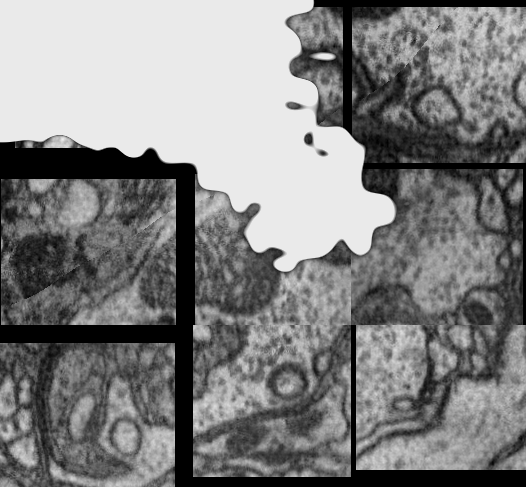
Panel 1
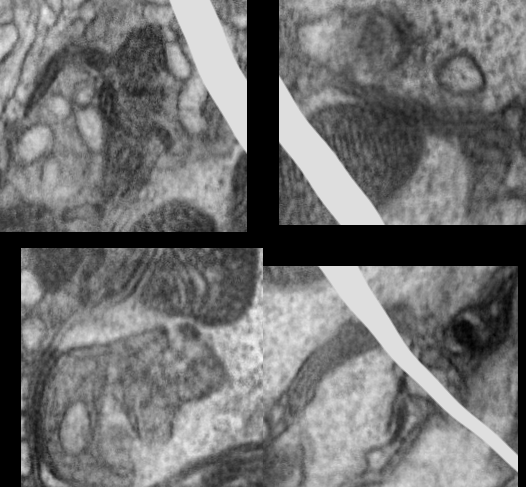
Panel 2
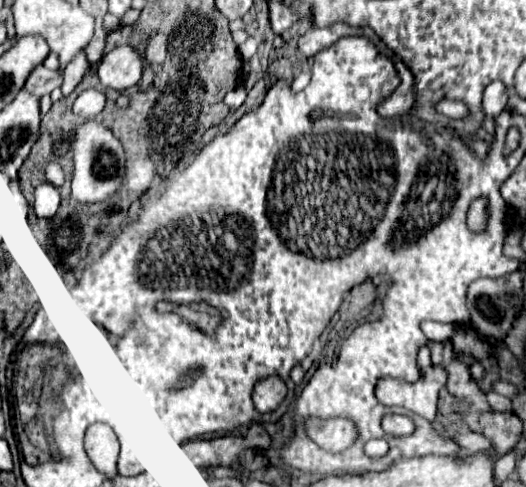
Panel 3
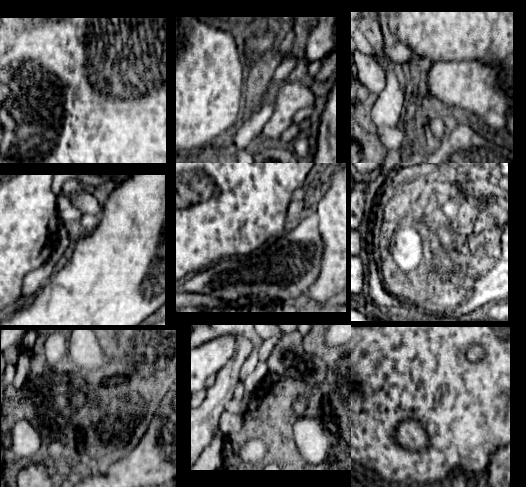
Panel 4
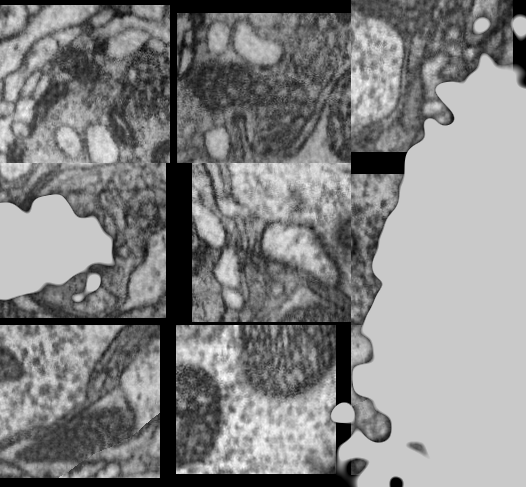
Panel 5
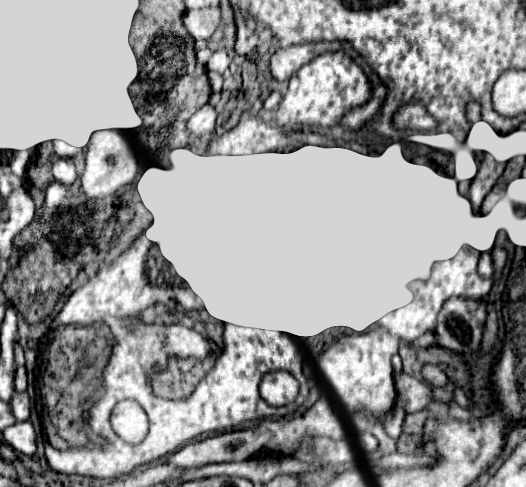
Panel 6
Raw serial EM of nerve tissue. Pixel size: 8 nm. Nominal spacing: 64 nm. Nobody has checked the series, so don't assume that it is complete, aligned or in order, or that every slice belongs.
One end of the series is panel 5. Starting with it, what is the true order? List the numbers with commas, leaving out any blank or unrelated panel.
5, 4, 2, 1, 6, 3

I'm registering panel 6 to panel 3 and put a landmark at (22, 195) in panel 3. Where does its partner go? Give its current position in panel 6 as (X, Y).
(30, 191)

